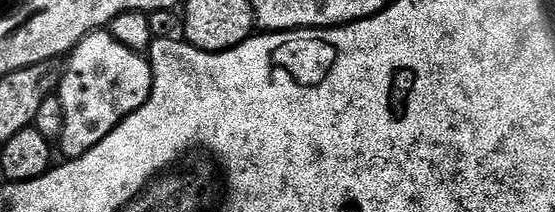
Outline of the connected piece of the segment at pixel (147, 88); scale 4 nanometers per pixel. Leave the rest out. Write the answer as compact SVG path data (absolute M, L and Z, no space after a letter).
M96 31L81 39L66 58L57 90L61 108L65 111L65 127L57 142L58 152L60 149L64 153L62 156L72 161L97 147L113 127L147 102L152 87L151 62L142 52L118 42L109 31Z

